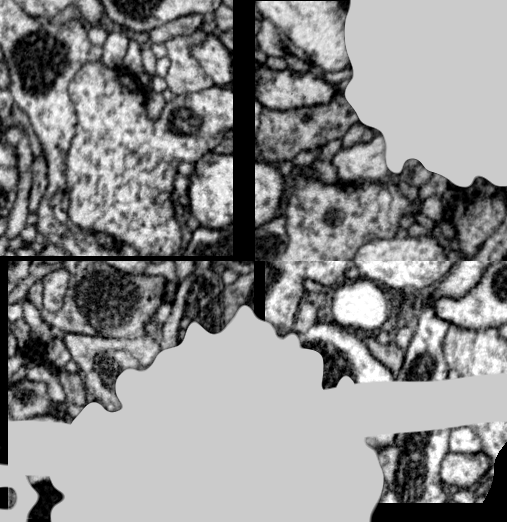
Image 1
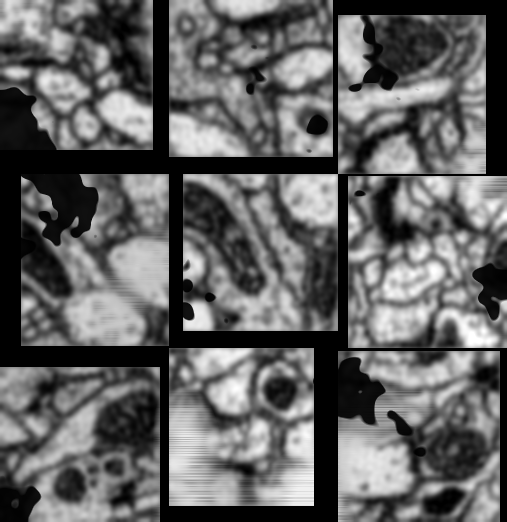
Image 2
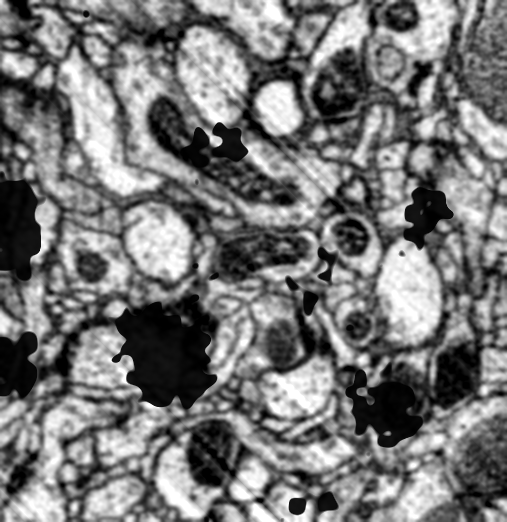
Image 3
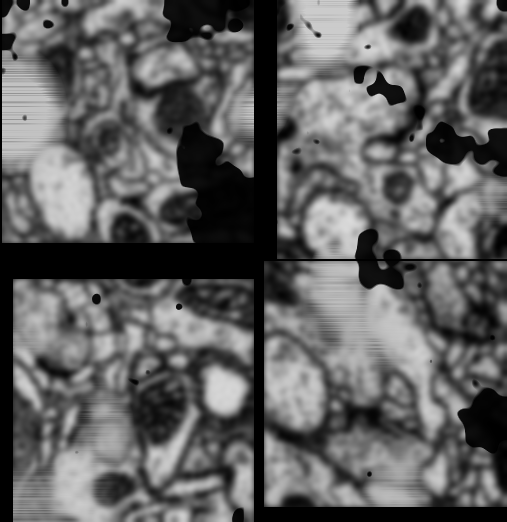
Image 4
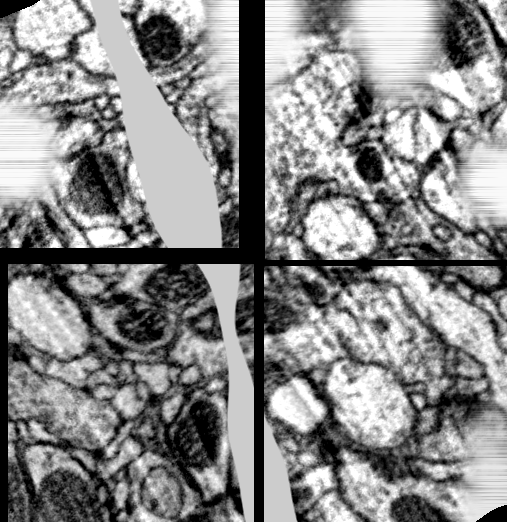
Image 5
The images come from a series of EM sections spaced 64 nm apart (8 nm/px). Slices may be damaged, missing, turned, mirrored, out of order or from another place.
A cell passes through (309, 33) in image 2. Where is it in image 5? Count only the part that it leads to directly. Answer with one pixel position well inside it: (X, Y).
(461, 140)

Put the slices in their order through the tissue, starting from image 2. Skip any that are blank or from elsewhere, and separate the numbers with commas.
2, 3, 4, 5, 1

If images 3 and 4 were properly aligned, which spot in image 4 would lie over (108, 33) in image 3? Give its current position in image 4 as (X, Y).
(395, 410)

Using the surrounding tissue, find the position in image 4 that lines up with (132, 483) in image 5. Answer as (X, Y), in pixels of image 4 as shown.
(82, 420)

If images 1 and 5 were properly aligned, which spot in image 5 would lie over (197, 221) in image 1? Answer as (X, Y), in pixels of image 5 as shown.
(302, 234)

